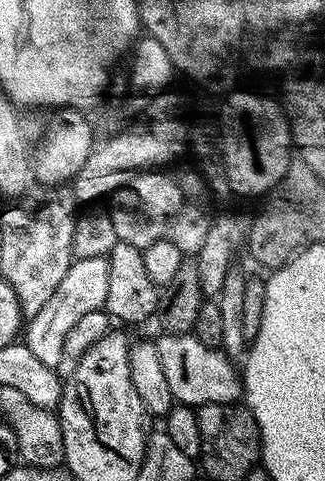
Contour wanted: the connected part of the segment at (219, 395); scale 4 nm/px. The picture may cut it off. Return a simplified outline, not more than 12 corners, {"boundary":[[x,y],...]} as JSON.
{"boundary":[[191,333],[162,334],[159,361],[176,402],[242,398],[224,351]]}

